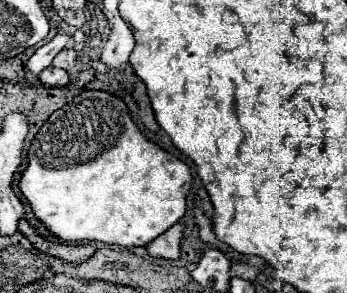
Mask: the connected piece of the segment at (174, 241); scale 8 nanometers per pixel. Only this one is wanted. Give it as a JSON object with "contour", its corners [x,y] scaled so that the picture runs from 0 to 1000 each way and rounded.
{"contour":[[[507,761],[501,775],[490,775],[473,802],[450,809],[421,857],[438,877],[461,877],[461,884],[513,884],[519,877],[519,809],[524,809],[524,761]]]}

